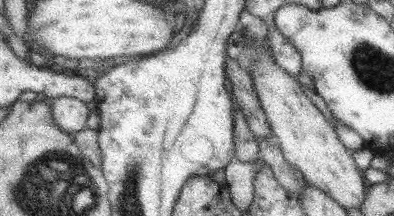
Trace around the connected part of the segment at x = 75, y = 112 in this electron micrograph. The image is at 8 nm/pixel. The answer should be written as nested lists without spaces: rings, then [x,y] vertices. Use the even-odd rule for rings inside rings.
[[[67,96],[51,99],[50,115],[61,132],[74,134],[85,128],[89,112],[82,101]]]

